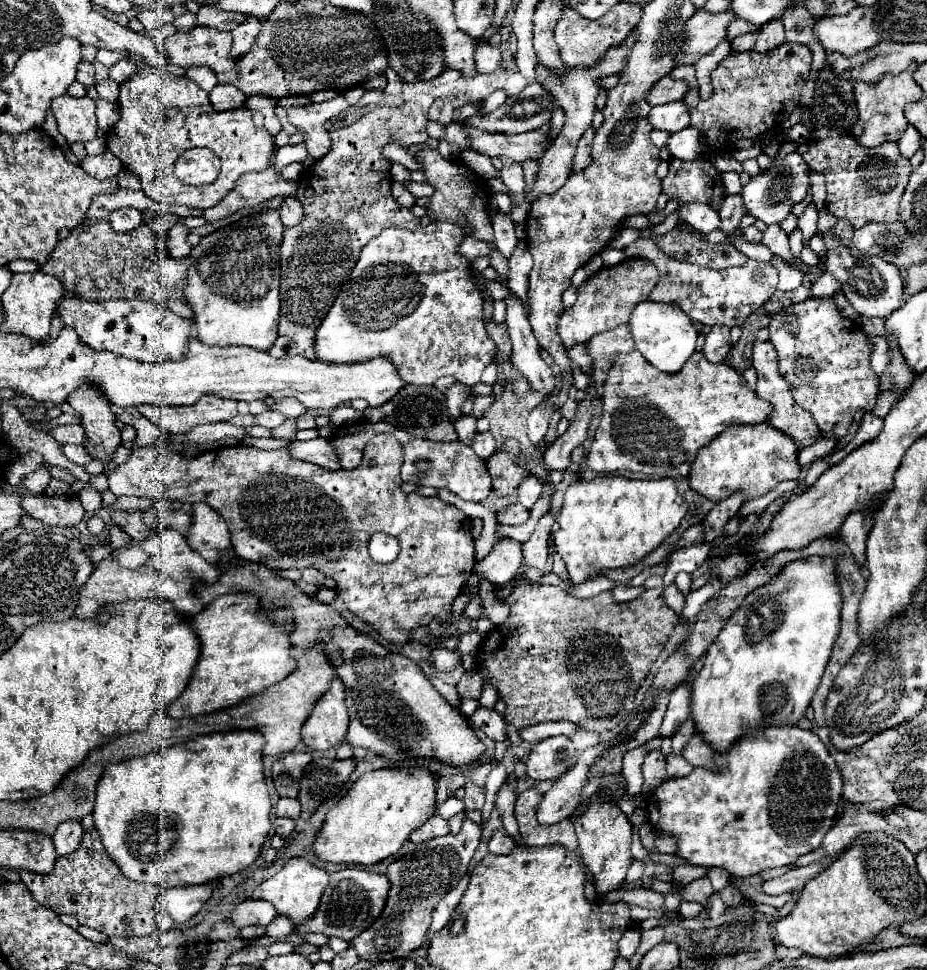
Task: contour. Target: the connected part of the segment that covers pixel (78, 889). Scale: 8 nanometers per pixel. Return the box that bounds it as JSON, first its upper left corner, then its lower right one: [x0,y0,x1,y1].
[19,830,153,936]

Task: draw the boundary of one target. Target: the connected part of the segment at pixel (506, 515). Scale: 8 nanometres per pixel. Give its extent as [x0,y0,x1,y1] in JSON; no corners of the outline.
[497,504,529,524]

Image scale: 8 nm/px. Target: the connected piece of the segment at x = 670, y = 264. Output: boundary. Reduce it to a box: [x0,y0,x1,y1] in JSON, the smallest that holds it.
[625,238,777,326]

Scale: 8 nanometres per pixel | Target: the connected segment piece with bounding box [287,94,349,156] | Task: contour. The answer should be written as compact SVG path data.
M343 94L335 96L329 102L323 104L311 104L307 108L287 108L287 118L293 126L297 126L301 132L307 134L309 138L309 150L317 150L319 156L323 156L329 146L331 146L331 138L325 130L325 122L339 116L343 110L347 110L347 102L343 98Z

